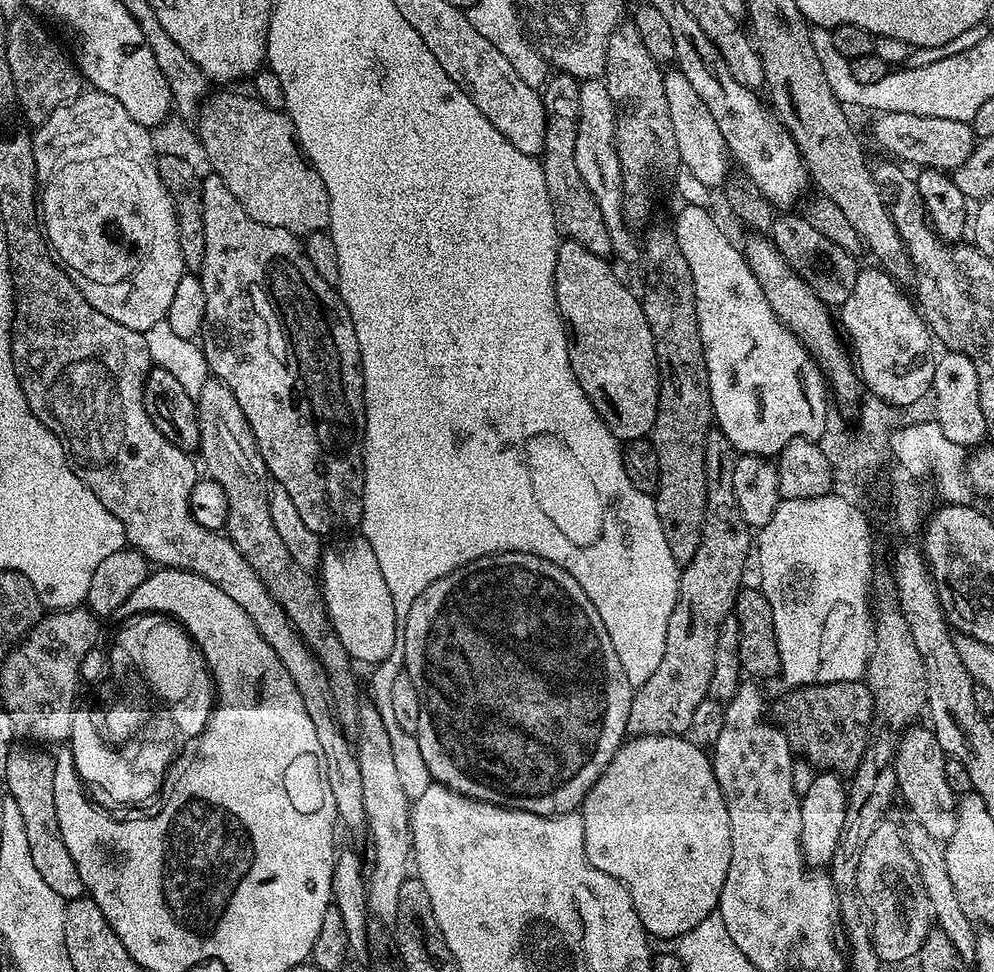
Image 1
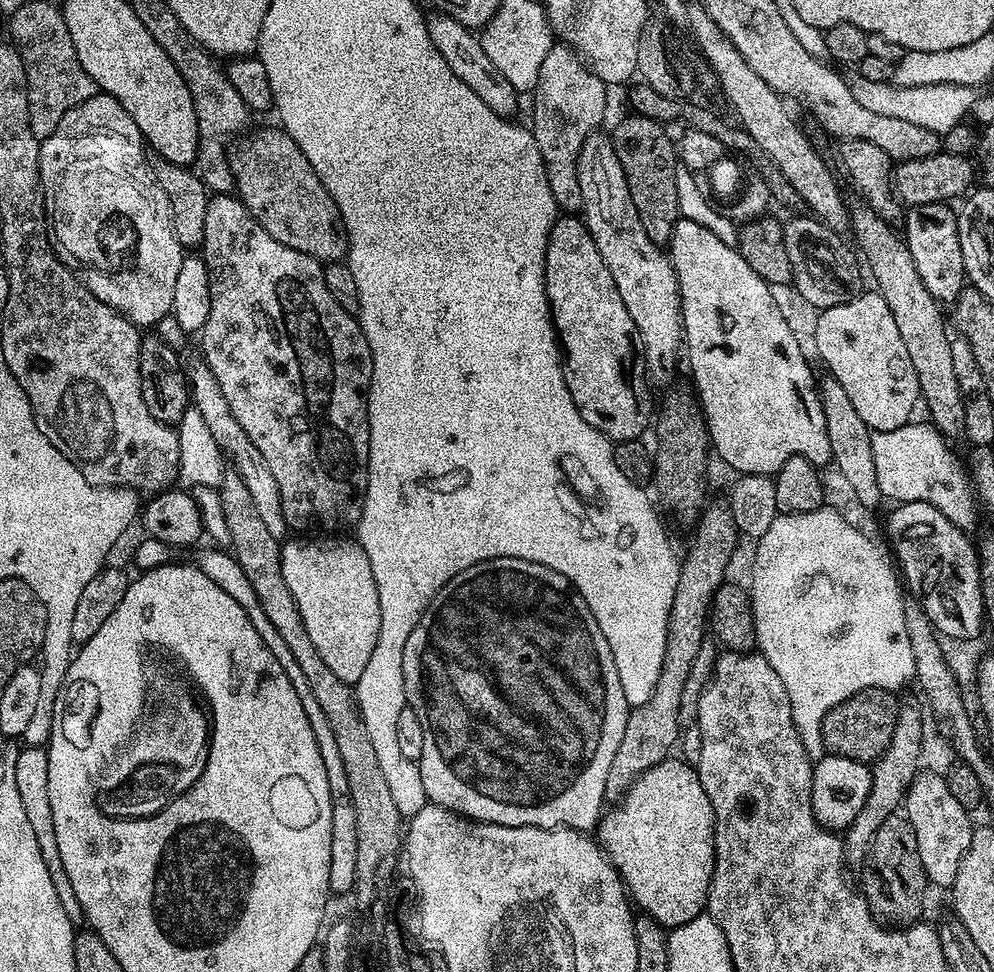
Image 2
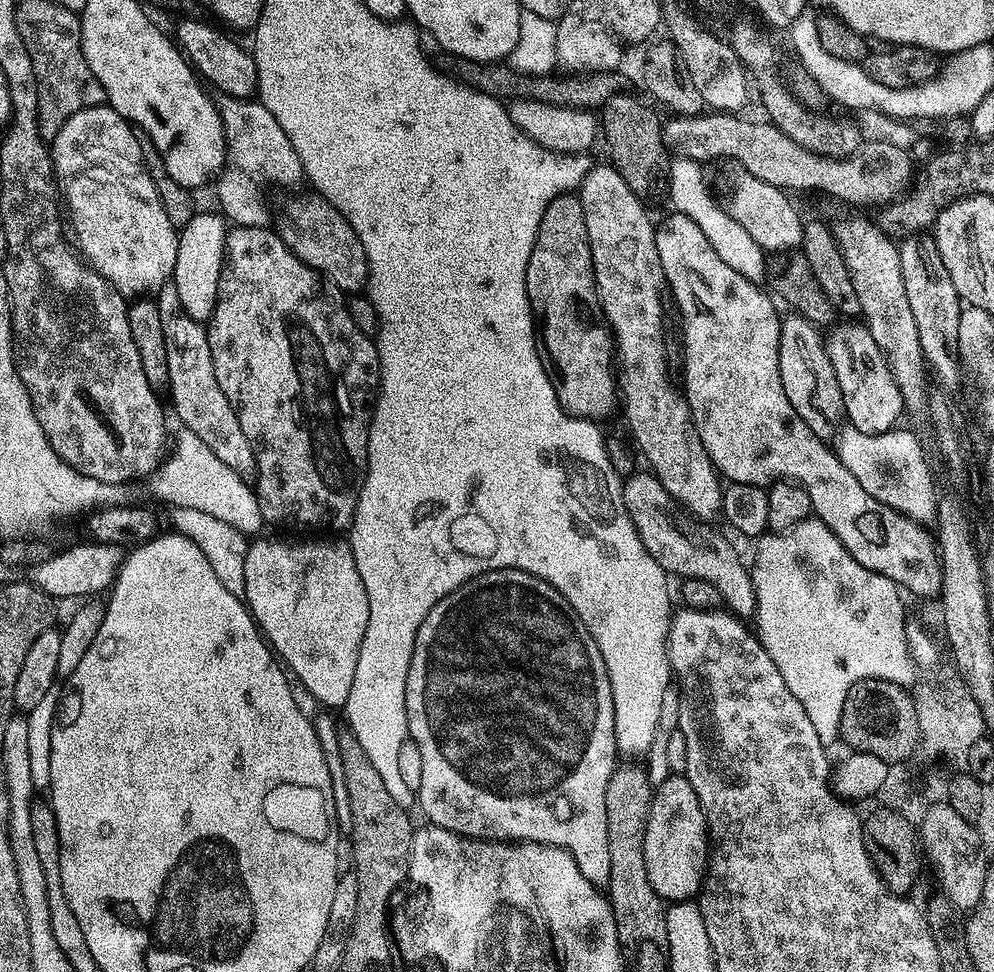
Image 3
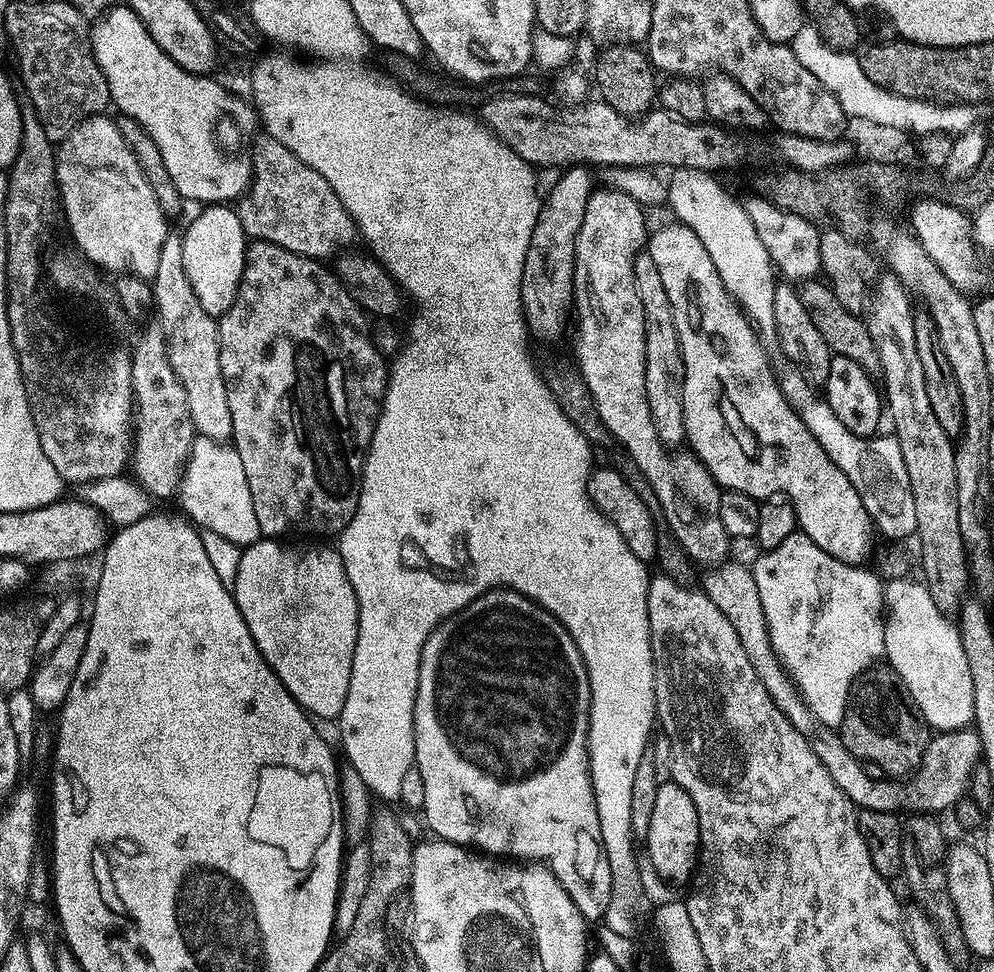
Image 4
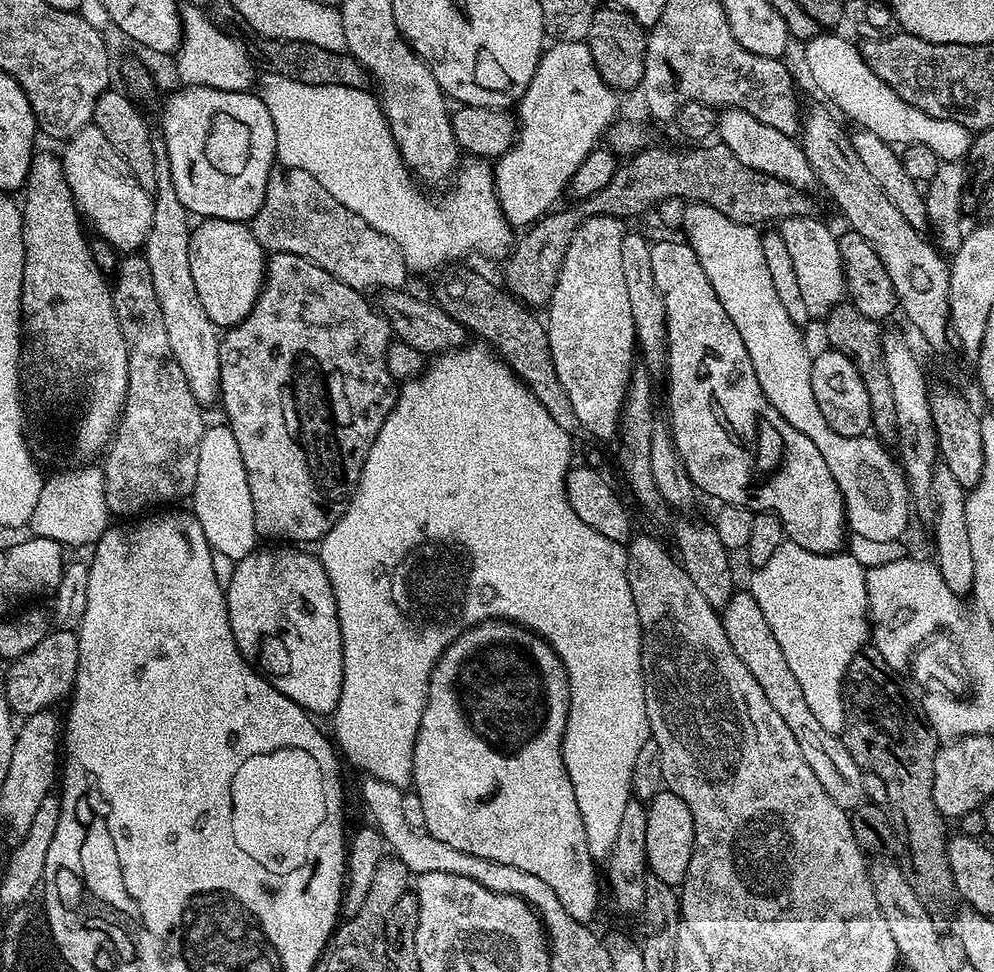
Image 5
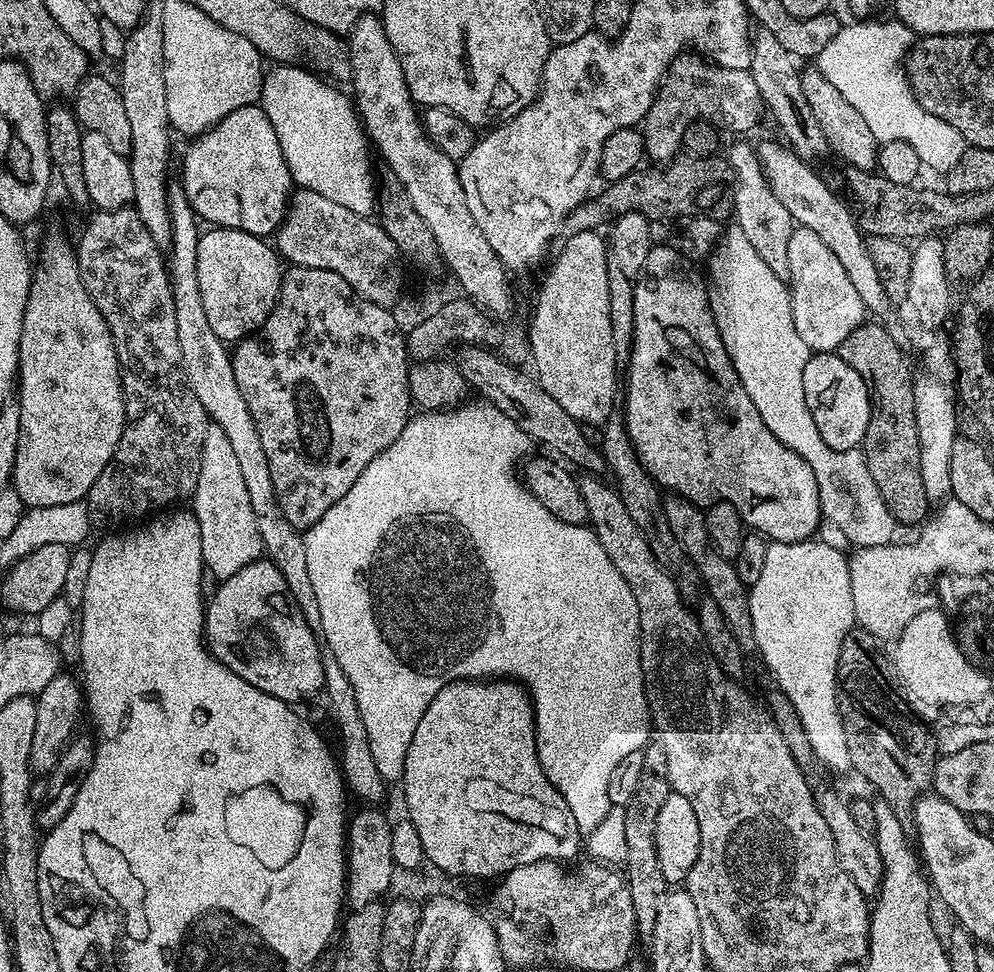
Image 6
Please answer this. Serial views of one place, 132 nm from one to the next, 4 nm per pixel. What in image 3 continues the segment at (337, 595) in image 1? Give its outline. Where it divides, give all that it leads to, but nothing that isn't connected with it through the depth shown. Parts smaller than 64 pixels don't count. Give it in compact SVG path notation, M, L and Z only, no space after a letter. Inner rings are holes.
M253 539L248 546L245 564L245 597L246 607L252 613L256 627L262 630L264 639L268 641L273 653L278 654L279 659L286 665L287 671L297 675L299 683L306 691L312 692L314 699L321 700L328 708L343 709L344 702L350 698L352 670L358 666L360 636L366 634L366 622L368 621L366 590L360 587L358 566L352 563L351 547L335 548L332 544L287 544L284 540L255 540Z

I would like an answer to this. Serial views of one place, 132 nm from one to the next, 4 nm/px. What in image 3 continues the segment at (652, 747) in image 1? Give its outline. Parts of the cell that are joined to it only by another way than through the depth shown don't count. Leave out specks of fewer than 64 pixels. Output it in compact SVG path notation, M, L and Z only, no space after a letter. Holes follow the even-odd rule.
M676 774L655 789L644 831L644 862L650 886L665 902L699 897L708 866L708 823L687 776Z

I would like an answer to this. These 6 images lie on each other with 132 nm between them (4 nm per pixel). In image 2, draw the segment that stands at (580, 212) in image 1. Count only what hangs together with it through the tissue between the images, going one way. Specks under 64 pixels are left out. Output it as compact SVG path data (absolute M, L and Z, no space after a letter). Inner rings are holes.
M563 42L553 43L550 54L546 54L542 62L538 86L530 96L530 131L534 142L538 142L538 150L546 166L550 194L554 194L557 209L565 213L576 214L584 207L582 186L578 182L578 154L582 154L586 138L601 127L600 119L604 116L608 92L605 84L581 60L579 52Z

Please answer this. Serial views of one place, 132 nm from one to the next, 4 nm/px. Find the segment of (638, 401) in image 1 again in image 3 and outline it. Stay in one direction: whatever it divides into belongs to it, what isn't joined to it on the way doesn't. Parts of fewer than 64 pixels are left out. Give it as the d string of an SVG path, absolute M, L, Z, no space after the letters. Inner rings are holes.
M565 194L554 198L538 222L538 234L534 238L534 250L530 250L530 262L526 262L526 294L532 307L532 315L538 325L538 340L547 363L554 369L552 385L558 402L564 411L578 420L601 422L618 408L618 356L614 351L614 337L603 323L592 324L601 315L600 300L596 296L596 279L592 255L586 234L586 214L582 214L579 195Z

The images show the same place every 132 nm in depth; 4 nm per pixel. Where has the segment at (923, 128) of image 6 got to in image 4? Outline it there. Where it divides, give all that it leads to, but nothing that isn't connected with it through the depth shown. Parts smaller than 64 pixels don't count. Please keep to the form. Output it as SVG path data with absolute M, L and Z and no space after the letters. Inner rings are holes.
M804 23L802 30L794 34L791 45L798 62L838 98L838 106L842 106L845 117L866 118L868 121L878 122L879 125L893 127L904 133L915 134L917 137L928 135L931 132L947 132L959 134L977 123L975 107L966 103L957 103L955 106L933 106L927 100L902 98L887 92L882 86L870 82L866 74L862 74L862 66L855 54L850 52L833 52L830 46L822 42L818 30L814 26Z

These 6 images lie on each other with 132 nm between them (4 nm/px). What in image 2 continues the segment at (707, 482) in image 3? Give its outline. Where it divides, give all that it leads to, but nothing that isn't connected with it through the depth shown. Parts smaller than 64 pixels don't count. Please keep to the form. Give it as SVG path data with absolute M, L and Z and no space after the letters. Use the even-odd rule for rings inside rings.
M597 130L588 136L582 146L582 154L578 154L578 182L582 186L584 203L582 219L594 238L594 246L598 246L598 254L602 254L602 262L606 262L606 270L610 270L610 278L614 278L614 286L618 286L618 294L622 294L622 302L626 302L626 310L630 310L630 318L634 318L634 326L638 326L649 381L653 385L671 385L671 380L676 376L676 359L682 356L680 287L676 281L676 271L672 268L669 253L661 245L650 242L646 235L642 218L638 218L638 210L634 210L634 202L626 186L626 174L622 174L622 162L618 162L611 135L604 133L603 136L602 133Z

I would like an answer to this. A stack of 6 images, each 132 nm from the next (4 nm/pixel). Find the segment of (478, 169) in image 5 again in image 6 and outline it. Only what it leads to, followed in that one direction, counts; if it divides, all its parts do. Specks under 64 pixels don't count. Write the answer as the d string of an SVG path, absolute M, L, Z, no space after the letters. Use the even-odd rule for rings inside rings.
M269 71L263 77L258 104L263 108L266 118L270 118L270 126L274 126L274 134L278 134L278 146L282 146L282 158L291 161L296 155L300 155L312 160L317 156L316 164L289 163L288 169L292 175L293 185L309 188L334 202L340 200L342 206L346 206L350 210L368 214L371 213L371 208L373 211L377 207L375 191L370 190L365 196L348 196L351 192L360 192L364 188L362 181L352 180L355 178L356 172L352 169L351 160L356 156L356 140L363 141L366 133L360 122L355 103L347 95L345 96L338 89L323 84L318 77L311 76L308 72L270 73Z

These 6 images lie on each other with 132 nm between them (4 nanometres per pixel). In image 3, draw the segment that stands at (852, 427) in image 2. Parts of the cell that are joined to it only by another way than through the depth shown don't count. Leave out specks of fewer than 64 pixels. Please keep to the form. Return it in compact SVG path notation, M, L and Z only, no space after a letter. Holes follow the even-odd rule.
M795 314L785 315L780 322L778 370L782 390L786 390L786 398L790 398L790 406L794 406L798 418L802 418L802 422L814 430L817 438L828 442L837 435L845 415L838 374L834 374L834 366L830 366L826 342L820 332L821 329L806 318Z

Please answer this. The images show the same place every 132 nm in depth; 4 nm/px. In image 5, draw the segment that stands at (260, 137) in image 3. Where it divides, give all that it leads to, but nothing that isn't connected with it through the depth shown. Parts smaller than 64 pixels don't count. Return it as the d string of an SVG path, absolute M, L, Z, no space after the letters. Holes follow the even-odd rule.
M283 166L273 167L270 178L266 182L266 194L262 198L262 206L258 214L253 216L250 227L254 238L264 247L265 253L285 252L286 254L298 254L334 274L346 286L365 294L375 293L377 290L400 290L410 279L410 273L398 246L386 234L374 230L366 218L358 218L354 210L346 210L338 198L334 198L324 187L318 178L306 174L306 170L286 168Z

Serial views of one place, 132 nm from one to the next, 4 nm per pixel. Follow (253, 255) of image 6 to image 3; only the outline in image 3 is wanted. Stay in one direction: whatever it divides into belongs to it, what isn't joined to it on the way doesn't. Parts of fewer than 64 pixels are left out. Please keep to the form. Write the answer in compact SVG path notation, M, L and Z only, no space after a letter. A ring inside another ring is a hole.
M197 211L178 232L178 258L174 262L171 284L178 290L178 302L190 318L201 322L211 320L218 298L218 282L224 265L224 242L229 225L223 215L215 211Z

